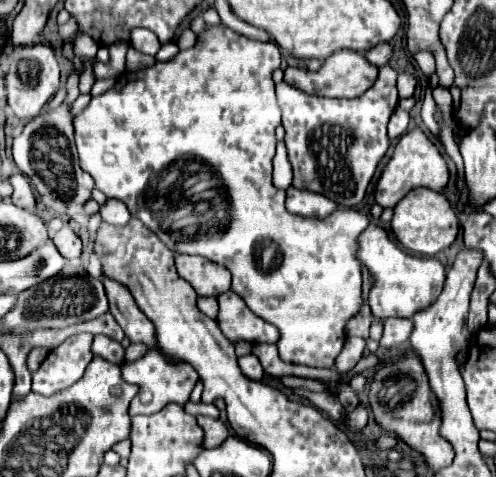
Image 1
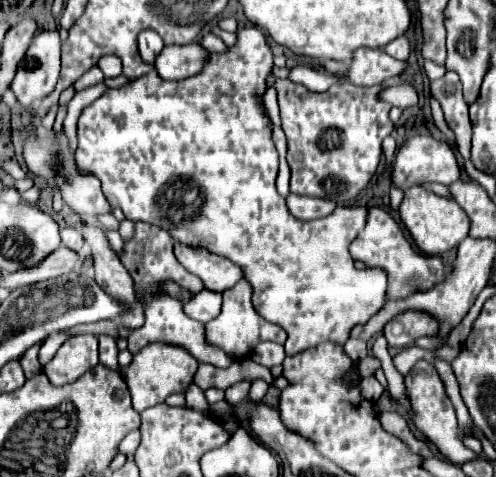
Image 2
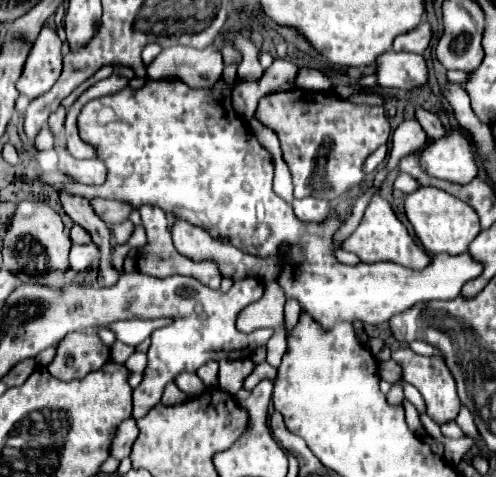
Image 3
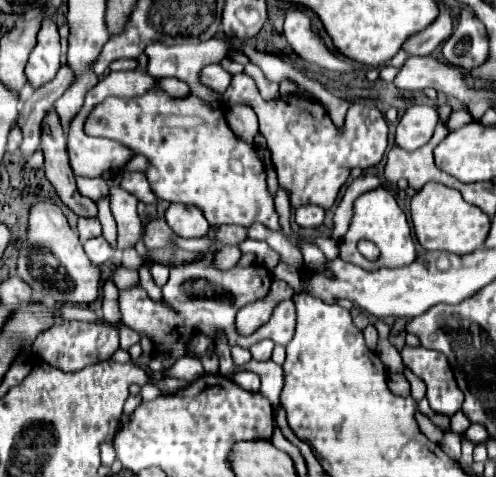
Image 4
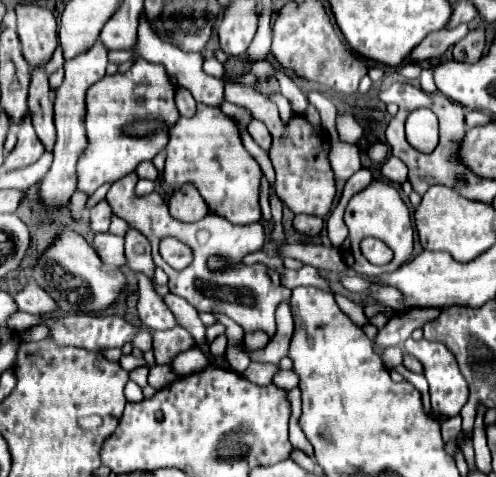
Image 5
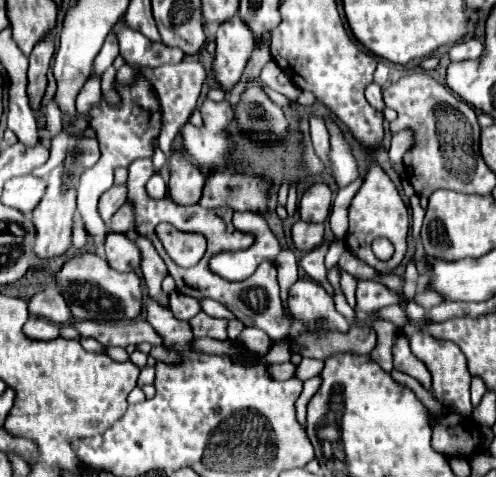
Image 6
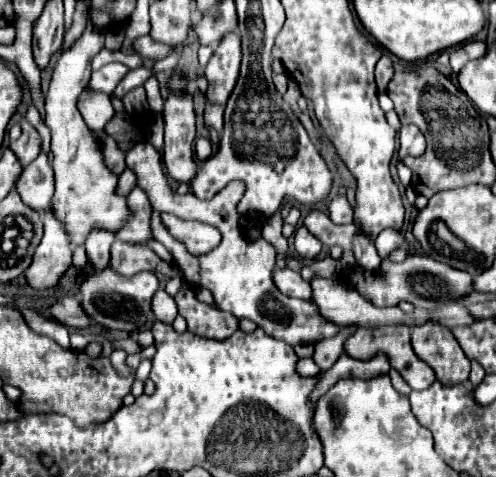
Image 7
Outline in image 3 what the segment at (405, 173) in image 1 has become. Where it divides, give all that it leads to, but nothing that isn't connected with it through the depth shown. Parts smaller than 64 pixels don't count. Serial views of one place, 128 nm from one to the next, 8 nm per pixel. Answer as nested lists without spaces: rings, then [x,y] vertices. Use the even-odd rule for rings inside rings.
[[[452,130],[432,144],[426,144],[418,156],[426,174],[440,180],[468,184],[480,172],[472,142],[460,130]]]

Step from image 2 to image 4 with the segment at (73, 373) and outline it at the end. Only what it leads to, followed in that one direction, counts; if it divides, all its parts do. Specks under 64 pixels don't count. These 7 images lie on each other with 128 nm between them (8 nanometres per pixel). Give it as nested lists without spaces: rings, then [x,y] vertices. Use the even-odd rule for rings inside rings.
[[[66,320],[62,324],[52,326],[48,332],[40,334],[32,346],[32,354],[62,372],[78,372],[86,366],[110,360],[112,354],[118,350],[118,330],[104,324],[94,322],[80,322],[80,320]]]

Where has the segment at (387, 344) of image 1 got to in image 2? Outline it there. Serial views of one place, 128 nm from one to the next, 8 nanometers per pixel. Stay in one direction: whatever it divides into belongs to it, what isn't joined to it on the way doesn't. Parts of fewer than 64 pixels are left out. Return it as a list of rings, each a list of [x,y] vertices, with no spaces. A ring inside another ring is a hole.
[[[414,310],[400,314],[384,328],[384,336],[392,348],[408,348],[420,336],[432,336],[432,332],[436,332],[436,320],[424,312]]]

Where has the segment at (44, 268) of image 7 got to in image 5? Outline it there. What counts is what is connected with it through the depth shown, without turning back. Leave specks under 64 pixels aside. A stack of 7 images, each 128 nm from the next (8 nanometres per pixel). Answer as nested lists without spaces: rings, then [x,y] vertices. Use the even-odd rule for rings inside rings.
[[[96,40],[96,44],[92,44],[92,48],[88,48],[88,52],[80,52],[80,56],[74,56],[72,60],[64,62],[64,82],[56,92],[56,100],[54,100],[54,124],[56,124],[56,146],[54,146],[54,162],[50,172],[46,174],[46,178],[40,184],[40,196],[42,196],[42,208],[48,212],[48,216],[54,216],[54,212],[60,206],[66,206],[74,188],[76,188],[76,160],[78,154],[86,148],[86,132],[84,132],[84,96],[86,90],[96,84],[98,80],[102,80],[102,76],[106,74],[108,66],[108,48]]]

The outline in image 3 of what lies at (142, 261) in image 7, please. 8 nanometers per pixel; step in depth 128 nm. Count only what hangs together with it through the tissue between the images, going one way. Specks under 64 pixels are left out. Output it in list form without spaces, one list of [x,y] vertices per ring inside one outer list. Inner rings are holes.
[[[74,244],[70,252],[70,270],[80,272],[88,268],[96,260],[96,256],[98,256],[98,248],[94,244],[86,244],[86,246]]]

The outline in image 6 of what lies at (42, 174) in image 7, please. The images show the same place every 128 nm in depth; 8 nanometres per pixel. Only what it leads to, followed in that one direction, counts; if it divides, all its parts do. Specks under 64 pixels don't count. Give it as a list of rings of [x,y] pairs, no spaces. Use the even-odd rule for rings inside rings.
[[[54,98],[47,104],[46,107],[46,132],[50,138],[53,138],[62,131],[62,117]],[[20,176],[6,182],[2,192],[2,204],[8,204],[10,208],[16,208],[20,212],[32,212],[36,204],[44,196],[46,182],[34,176]]]

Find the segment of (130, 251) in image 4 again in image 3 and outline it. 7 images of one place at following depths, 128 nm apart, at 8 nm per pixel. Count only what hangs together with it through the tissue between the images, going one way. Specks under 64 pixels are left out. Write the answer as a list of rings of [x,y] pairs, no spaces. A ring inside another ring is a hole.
[[[124,220],[124,222],[120,222],[120,224],[110,224],[110,230],[112,230],[112,234],[114,234],[114,240],[120,244],[120,242],[126,242],[126,240],[128,240],[128,236],[130,236],[132,230],[134,230],[134,224],[132,224],[130,220]]]

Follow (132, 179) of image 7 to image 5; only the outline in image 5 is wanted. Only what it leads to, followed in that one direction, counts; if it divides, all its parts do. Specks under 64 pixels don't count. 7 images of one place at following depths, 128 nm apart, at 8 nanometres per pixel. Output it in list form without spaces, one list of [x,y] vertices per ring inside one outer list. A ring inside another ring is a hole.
[[[106,200],[98,202],[92,210],[90,210],[90,230],[94,234],[98,232],[108,232],[110,226],[110,216],[112,216],[112,208]]]

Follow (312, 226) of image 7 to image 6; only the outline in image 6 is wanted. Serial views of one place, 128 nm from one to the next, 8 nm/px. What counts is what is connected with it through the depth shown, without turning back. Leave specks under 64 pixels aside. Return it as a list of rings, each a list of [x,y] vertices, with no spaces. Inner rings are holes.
[[[312,182],[298,204],[298,214],[306,222],[324,222],[330,214],[332,192],[324,182]],[[323,243],[318,248],[304,254],[300,260],[300,268],[313,280],[323,286],[329,295],[334,295],[334,289],[327,280],[327,269],[325,268],[325,255],[328,251],[329,243]]]

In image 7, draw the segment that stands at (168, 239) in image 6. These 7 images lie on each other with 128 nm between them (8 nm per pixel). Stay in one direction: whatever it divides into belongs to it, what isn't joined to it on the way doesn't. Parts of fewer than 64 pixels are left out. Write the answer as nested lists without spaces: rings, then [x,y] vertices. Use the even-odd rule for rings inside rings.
[[[164,214],[162,220],[164,220],[164,226],[168,228],[168,232],[176,240],[180,240],[192,256],[204,256],[214,246],[220,244],[220,232],[208,224],[192,220],[184,221],[172,214]]]

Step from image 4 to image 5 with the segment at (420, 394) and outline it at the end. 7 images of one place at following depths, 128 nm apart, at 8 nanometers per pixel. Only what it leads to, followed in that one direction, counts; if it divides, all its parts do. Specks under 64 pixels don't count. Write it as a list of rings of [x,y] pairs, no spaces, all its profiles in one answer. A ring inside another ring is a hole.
[[[400,348],[384,350],[384,364],[386,364],[386,368],[402,364],[402,358],[404,358],[404,350],[400,350]]]

